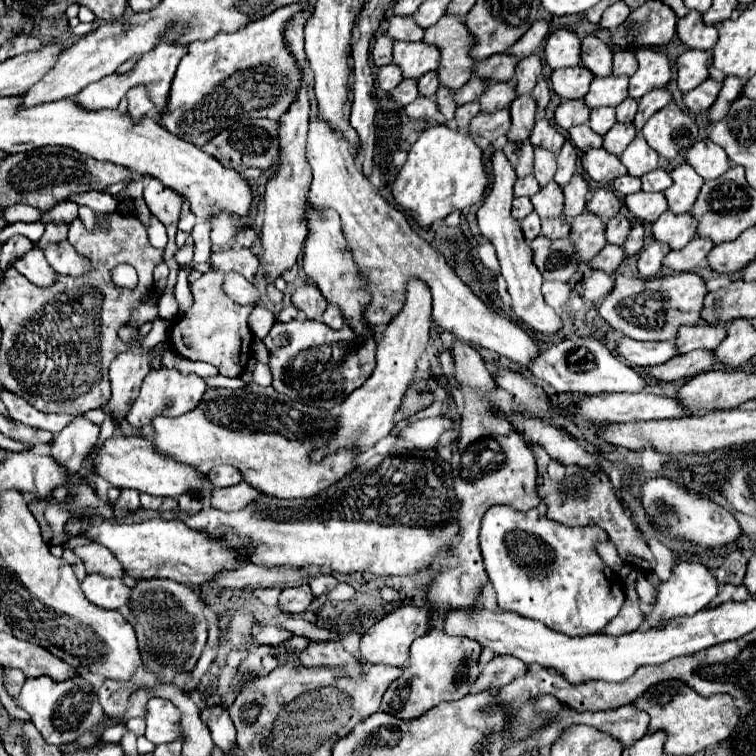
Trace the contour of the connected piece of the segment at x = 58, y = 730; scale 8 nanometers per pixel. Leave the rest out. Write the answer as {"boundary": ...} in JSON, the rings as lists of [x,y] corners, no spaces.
{"boundary":[[[50,677],[26,679],[20,695],[14,697],[14,703],[18,707],[22,707],[30,715],[30,721],[36,725],[42,739],[46,743],[58,745],[58,747],[78,739],[78,735],[84,729],[100,727],[102,719],[104,719],[104,711],[102,711],[100,703],[98,703],[94,687],[82,677],[64,681],[64,683],[56,683]]]}

